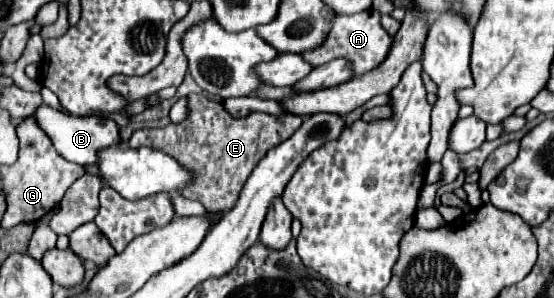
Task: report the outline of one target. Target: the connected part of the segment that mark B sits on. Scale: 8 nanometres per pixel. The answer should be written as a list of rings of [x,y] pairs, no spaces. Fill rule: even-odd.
[[[46,105],[38,107],[38,111],[34,113],[40,127],[50,135],[56,151],[72,163],[78,163],[82,167],[90,167],[98,163],[98,153],[102,149],[108,149],[112,145],[120,143],[120,131],[116,121],[112,119],[98,119],[98,117],[74,117],[74,115],[64,115],[56,109],[50,109]]]

